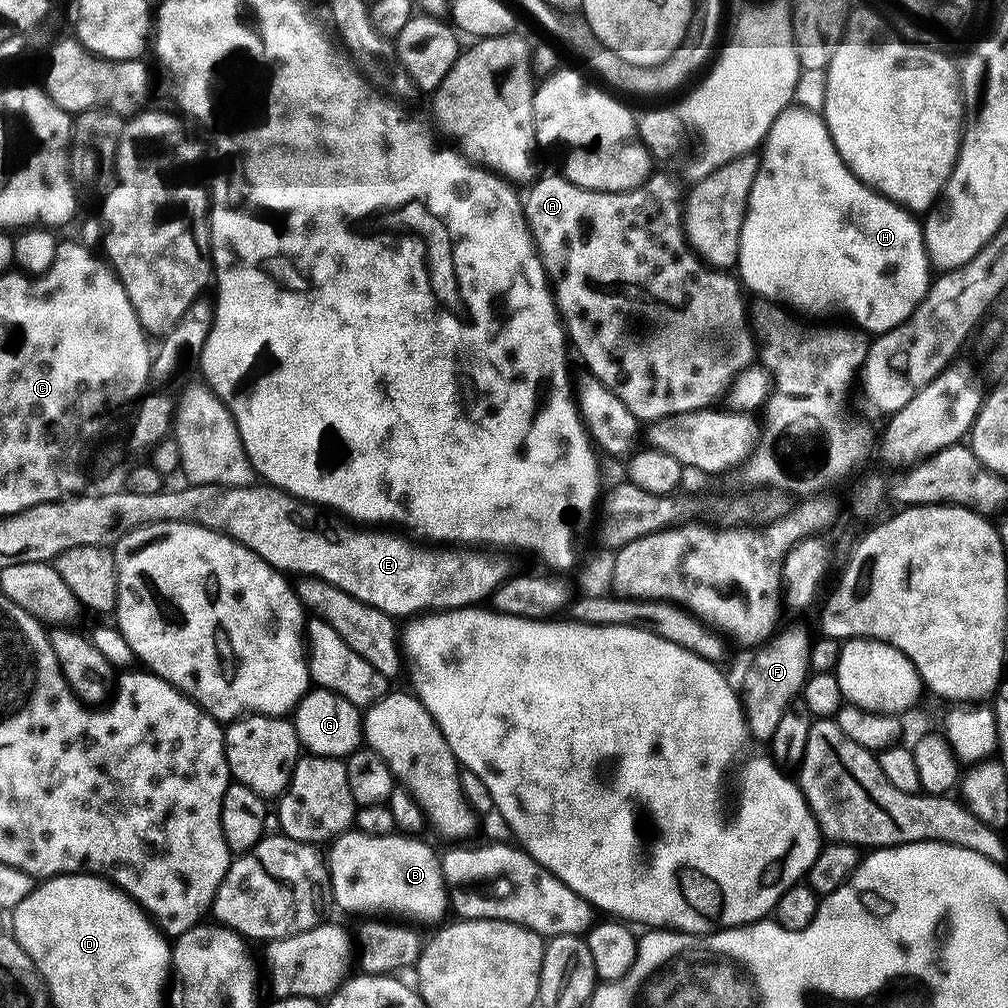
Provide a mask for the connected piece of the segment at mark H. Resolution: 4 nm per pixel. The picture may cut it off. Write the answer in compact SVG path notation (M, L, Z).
M799 106L785 108L783 114L773 122L772 128L768 131L768 136L764 139L759 157L758 174L754 178L754 186L750 190L748 209L742 222L740 249L736 259L738 269L740 268L738 276L743 287L749 293L757 292L758 295L764 296L760 298L765 301L787 306L793 313L803 314L808 318L816 318L812 316L849 316L853 320L849 321L857 329L868 334L888 332L891 328L906 323L914 314L916 307L922 302L922 298L928 293L934 279L934 272L928 259L928 251L924 245L924 230L921 221L909 209L903 208L901 204L896 204L887 196L876 191L875 188L869 188L867 184L863 184L848 169L848 163L838 154L823 115L819 113L810 112Z

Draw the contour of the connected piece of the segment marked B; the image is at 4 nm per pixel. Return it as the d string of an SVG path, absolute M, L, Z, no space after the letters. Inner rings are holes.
M349 830L327 845L328 887L331 899L348 912L376 912L379 908L401 908L418 920L440 916L450 908L448 886L440 869L440 856L424 840L412 834L379 836L359 830Z

